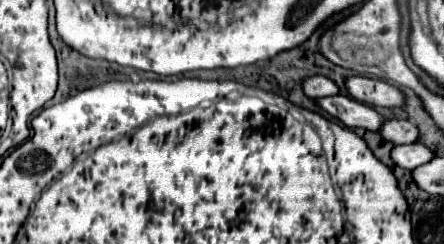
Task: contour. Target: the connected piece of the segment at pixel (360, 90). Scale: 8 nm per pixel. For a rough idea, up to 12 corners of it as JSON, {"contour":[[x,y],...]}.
{"contour":[[348,76],[344,86],[354,100],[392,108],[404,102],[384,80]]}

